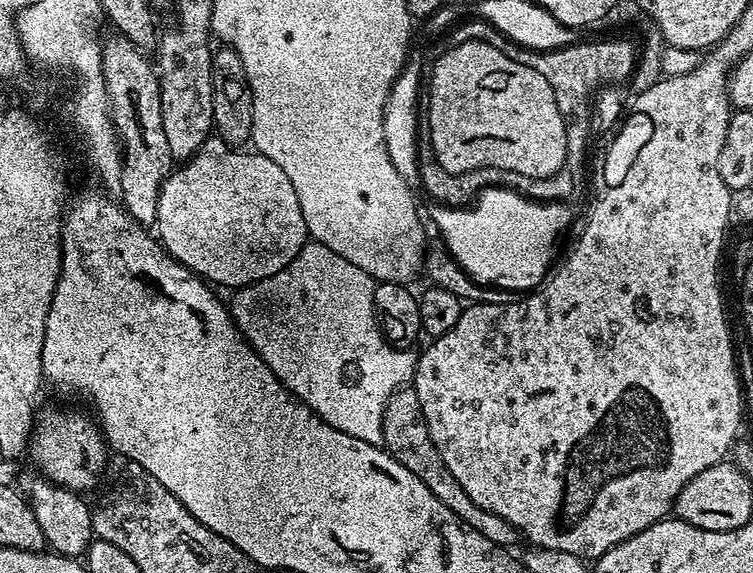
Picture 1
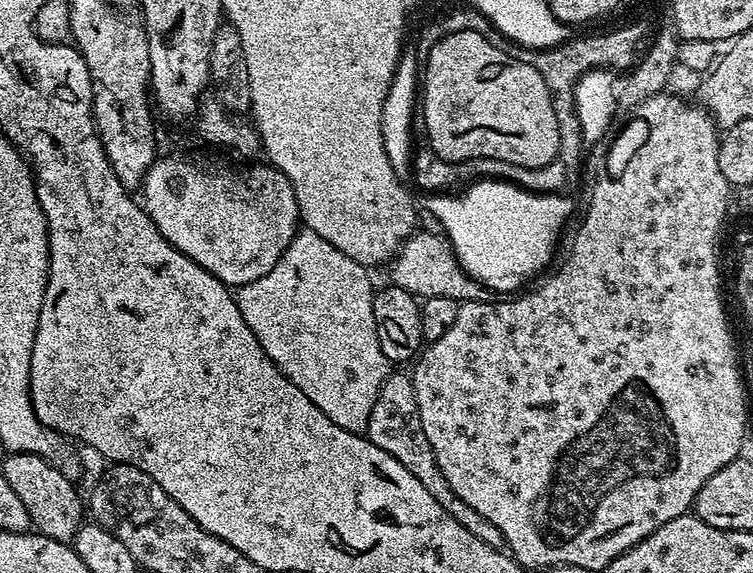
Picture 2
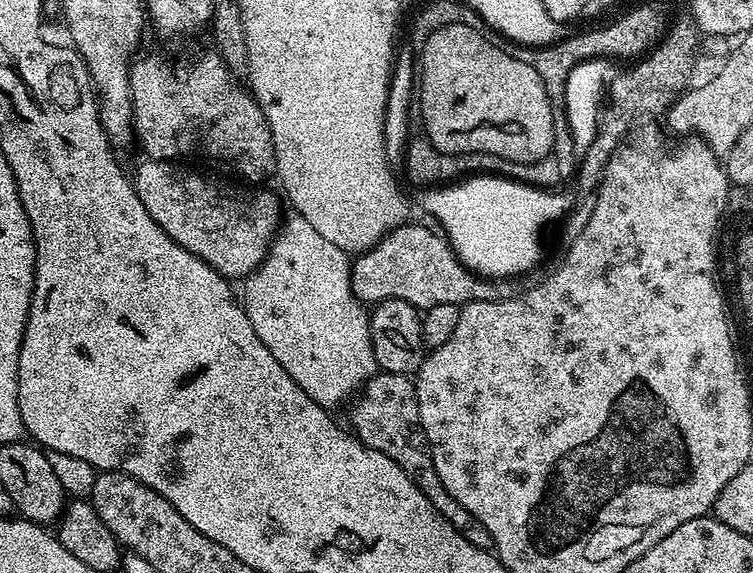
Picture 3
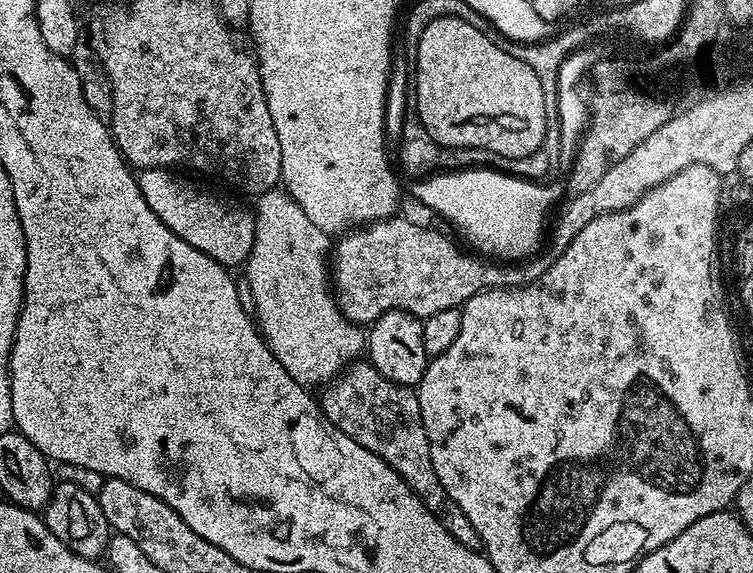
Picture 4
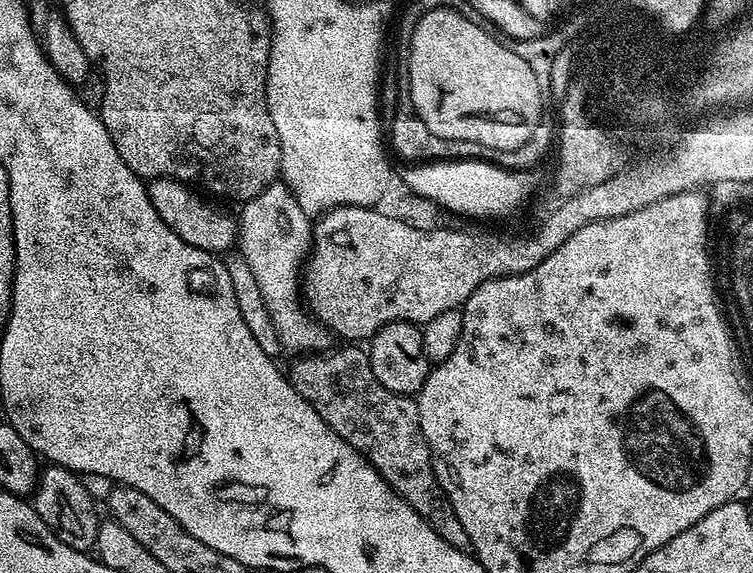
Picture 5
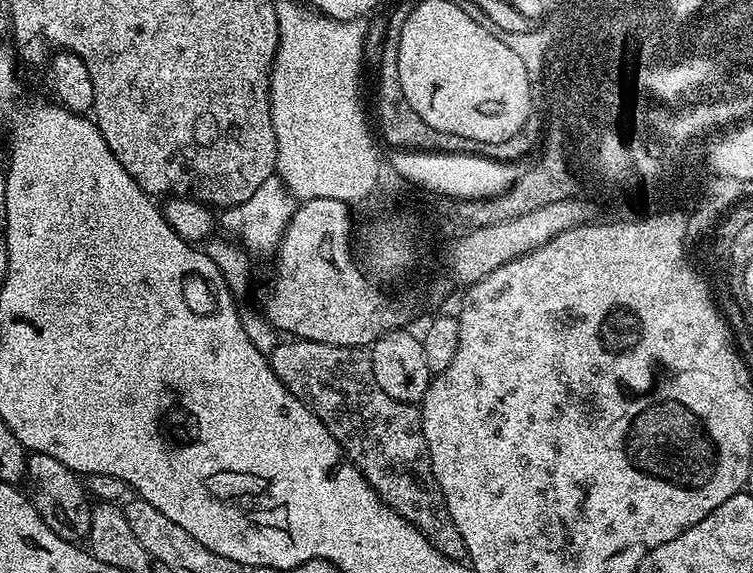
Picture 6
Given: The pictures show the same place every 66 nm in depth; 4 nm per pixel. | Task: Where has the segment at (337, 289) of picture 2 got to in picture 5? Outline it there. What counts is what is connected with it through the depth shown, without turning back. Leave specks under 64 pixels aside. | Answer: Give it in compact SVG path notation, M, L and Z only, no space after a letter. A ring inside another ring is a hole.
M282 182L271 184L262 194L243 201L238 215L238 249L248 263L248 272L264 299L272 328L280 344L292 354L319 354L329 347L330 333L302 307L302 261L310 251L313 225Z

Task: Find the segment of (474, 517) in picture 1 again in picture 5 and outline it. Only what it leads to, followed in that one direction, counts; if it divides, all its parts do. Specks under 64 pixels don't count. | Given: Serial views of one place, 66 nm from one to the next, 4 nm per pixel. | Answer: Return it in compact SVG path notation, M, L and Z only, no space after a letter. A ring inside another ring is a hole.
M333 347L331 350L325 350L319 354L304 354L293 359L296 361L286 368L286 375L294 386L294 390L298 390L298 394L302 394L302 398L306 398L306 402L310 402L310 406L314 406L314 410L318 410L318 414L322 414L322 422L326 422L326 426L330 426L330 430L334 430L334 434L338 434L346 442L350 442L350 446L354 446L354 450L358 450L367 458L374 466L374 470L378 470L382 479L407 504L414 506L414 510L418 510L418 514L439 536L446 538L446 542L450 542L450 546L454 546L458 550L472 552L470 534L466 534L462 522L458 522L458 514L454 514L454 506L450 506L448 496L442 490L436 472L432 468L432 455L420 429L420 415L415 399L402 394L394 394L390 390L386 390L386 386L382 386L382 382L378 382L378 378L374 378L370 358L363 347L340 347L344 348L334 349L335 347Z

